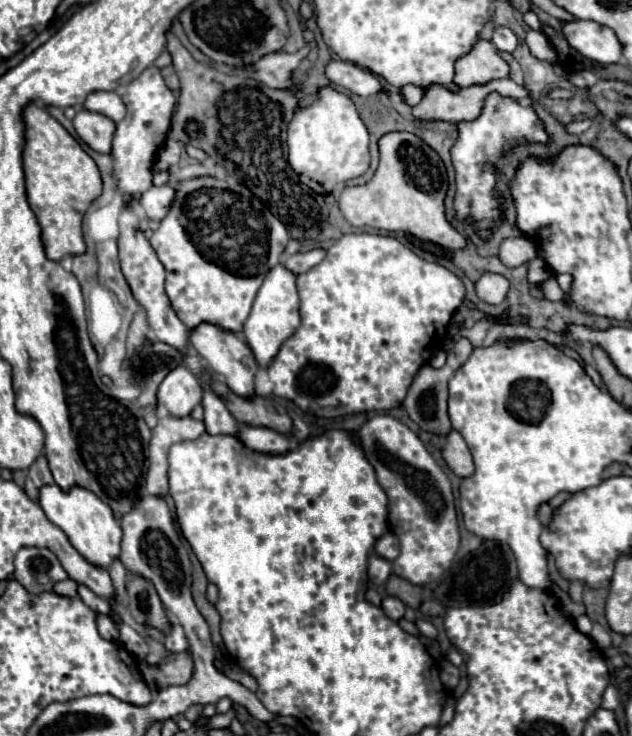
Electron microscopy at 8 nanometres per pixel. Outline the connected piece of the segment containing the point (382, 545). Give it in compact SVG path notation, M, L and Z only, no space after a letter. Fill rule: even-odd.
M385 533L381 539L375 543L375 553L387 561L393 561L399 555L399 543L393 533Z

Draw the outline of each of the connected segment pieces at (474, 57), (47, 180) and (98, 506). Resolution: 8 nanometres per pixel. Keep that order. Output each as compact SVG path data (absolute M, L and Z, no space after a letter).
M477 41L469 53L457 59L453 83L457 87L487 85L489 81L503 79L507 75L509 75L509 65L499 57L493 43Z
M29 103L23 109L25 145L23 145L23 171L27 201L39 221L41 241L45 255L59 261L63 255L85 253L81 235L81 217L95 197L101 195L101 175L95 161L83 147L53 119L41 105Z
M57 485L41 487L39 505L43 507L47 519L65 531L71 545L95 567L107 569L113 561L121 557L121 525L113 517L109 505L105 505L97 495L87 489L75 487L69 493L63 493Z

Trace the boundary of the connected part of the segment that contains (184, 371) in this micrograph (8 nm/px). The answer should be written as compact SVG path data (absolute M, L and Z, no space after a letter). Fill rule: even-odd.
M187 367L173 369L165 381L159 385L157 403L163 405L169 415L181 419L191 415L191 411L203 399L203 385L197 375L193 375Z

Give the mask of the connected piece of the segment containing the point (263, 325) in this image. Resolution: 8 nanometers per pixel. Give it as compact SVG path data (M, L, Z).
M283 265L273 267L267 273L261 289L255 295L251 315L243 323L243 333L245 333L247 345L251 347L251 351L255 355L255 361L261 369L267 369L273 363L273 359L277 357L283 341L289 339L297 331L297 327L301 323L299 304L299 295L297 295L297 289L295 289L295 275L291 271L287 271Z

